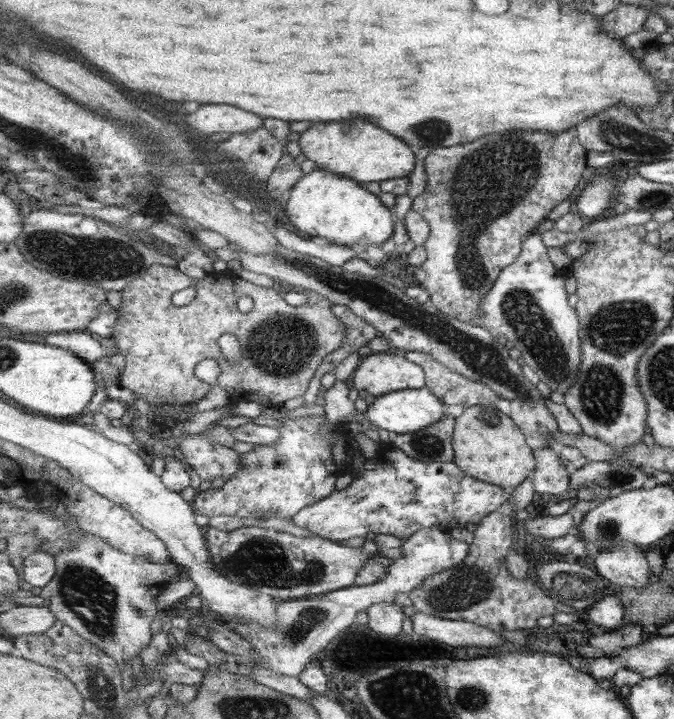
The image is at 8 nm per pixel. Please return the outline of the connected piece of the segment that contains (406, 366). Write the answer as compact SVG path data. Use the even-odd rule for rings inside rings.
M375 353L359 366L350 381L354 391L365 390L379 397L396 390L422 389L426 386L427 372L405 358L405 354Z

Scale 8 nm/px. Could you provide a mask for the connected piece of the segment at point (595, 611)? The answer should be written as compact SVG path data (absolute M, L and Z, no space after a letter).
M612 594L600 599L586 610L589 620L604 630L620 629L625 622L625 605L622 598Z

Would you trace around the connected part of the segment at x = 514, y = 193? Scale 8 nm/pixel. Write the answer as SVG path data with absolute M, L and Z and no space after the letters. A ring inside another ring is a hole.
M577 128L550 134L539 132L537 136L535 132L491 134L479 142L434 148L424 158L426 187L412 200L411 208L429 221L431 233L424 245L428 259L417 267L414 276L429 292L434 306L457 320L480 323L481 302L503 270L519 259L523 236L536 232L537 226L548 220L551 210L567 200L583 180L588 150L580 141Z

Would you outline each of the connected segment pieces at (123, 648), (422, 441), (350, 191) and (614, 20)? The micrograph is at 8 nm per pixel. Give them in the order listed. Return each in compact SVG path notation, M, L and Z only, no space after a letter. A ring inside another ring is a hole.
M93 533L70 534L74 546L56 555L55 578L42 588L39 594L49 601L47 607L60 620L70 626L77 634L105 650L123 667L131 662L143 648L149 646L153 632L151 624L158 616L159 604L156 598L163 586L179 580L179 565L173 561L156 563L146 558L124 553L111 546L103 538Z
M448 415L433 426L407 434L390 433L388 438L394 447L411 455L411 458L451 462L454 460L453 437L456 418Z
M317 168L303 175L301 180L292 188L284 210L291 224L297 230L312 238L320 237L327 239L329 243L345 247L371 244L382 245L383 242L394 238L395 224L397 222L394 213L392 213L393 210L385 206L375 194L365 188L361 188L356 180Z
M621 3L613 12L603 17L602 28L611 38L625 38L633 32L639 32L651 15L649 8Z

